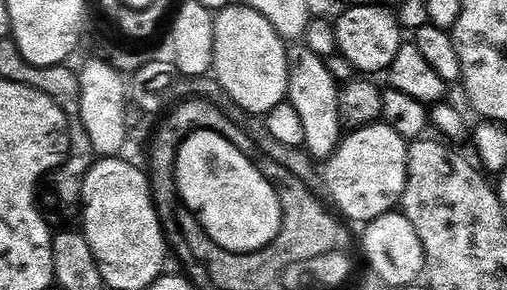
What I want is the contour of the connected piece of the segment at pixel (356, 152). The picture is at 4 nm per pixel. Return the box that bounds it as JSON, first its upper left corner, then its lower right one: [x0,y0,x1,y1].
[323,123,409,223]

